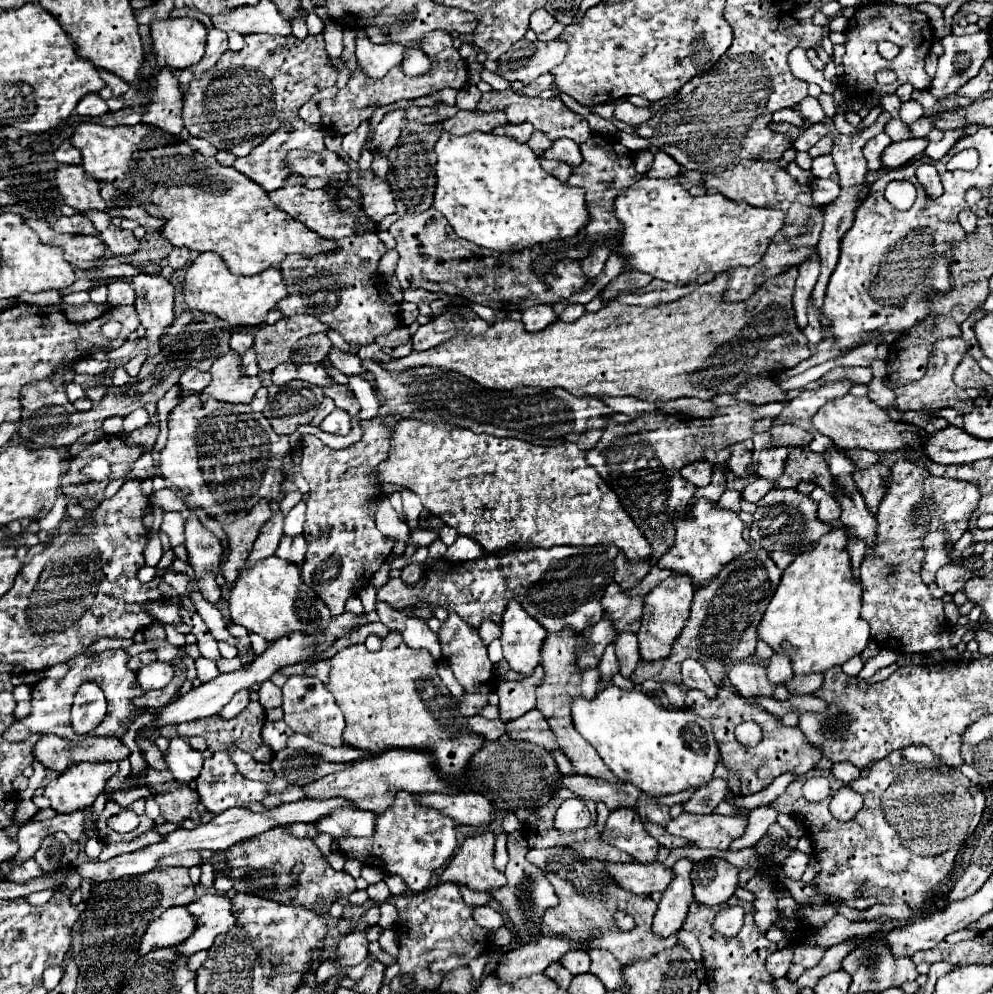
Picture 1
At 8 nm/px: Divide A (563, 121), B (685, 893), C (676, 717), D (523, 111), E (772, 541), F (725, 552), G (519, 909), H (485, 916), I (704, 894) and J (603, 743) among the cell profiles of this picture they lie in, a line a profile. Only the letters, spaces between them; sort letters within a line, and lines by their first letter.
A D
B
C J
E
F
G
H
I

